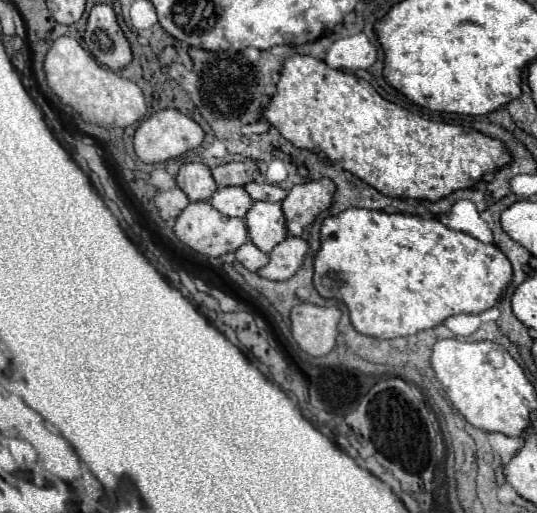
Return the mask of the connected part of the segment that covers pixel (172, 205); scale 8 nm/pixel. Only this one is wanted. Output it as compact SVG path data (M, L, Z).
M171 188L171 190L157 190L155 192L155 206L159 210L159 216L163 220L175 220L179 216L179 210L183 210L183 206L189 204L187 196L183 194L183 190L179 188Z

